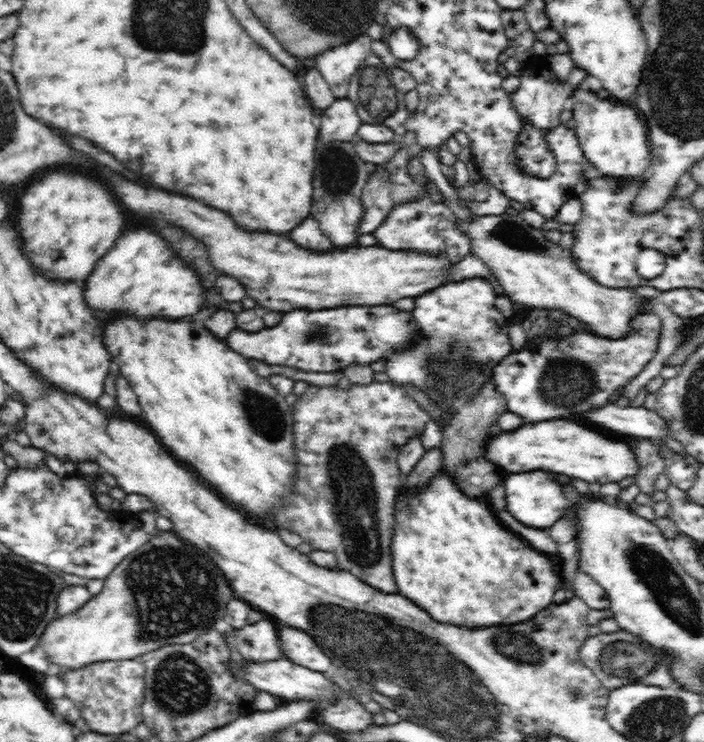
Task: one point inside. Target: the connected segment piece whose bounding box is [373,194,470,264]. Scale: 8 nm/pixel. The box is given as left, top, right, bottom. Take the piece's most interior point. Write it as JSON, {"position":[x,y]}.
{"position":[423,225]}

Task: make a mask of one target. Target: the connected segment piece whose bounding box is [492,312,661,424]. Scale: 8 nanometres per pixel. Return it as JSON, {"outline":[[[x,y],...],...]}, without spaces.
{"outline":[[[650,312],[640,314],[639,321],[630,334],[624,338],[611,339],[594,334],[572,332],[566,335],[552,335],[544,337],[539,345],[526,342],[523,349],[508,353],[502,357],[500,364],[494,366],[492,381],[496,388],[505,396],[507,411],[521,416],[526,422],[542,422],[542,420],[556,420],[556,418],[572,418],[584,412],[602,408],[610,404],[610,398],[626,386],[635,376],[644,371],[646,364],[654,358],[658,348],[661,325],[658,316]]]}

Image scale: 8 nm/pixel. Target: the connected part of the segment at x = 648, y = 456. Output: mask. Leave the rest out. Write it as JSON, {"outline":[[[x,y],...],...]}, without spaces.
{"outline":[[[638,438],[635,447],[636,461],[640,470],[634,478],[640,492],[649,494],[650,497],[657,491],[654,487],[654,480],[664,470],[665,456],[660,453],[659,444],[654,444],[649,438]]]}

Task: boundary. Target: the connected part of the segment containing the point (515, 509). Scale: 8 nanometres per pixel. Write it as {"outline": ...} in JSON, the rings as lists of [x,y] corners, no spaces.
{"outline":[[[532,470],[524,474],[510,474],[504,480],[503,486],[506,488],[506,506],[508,512],[520,520],[526,526],[548,530],[558,519],[570,513],[572,503],[562,490],[562,484],[554,480],[556,474],[546,472],[546,470]]]}

